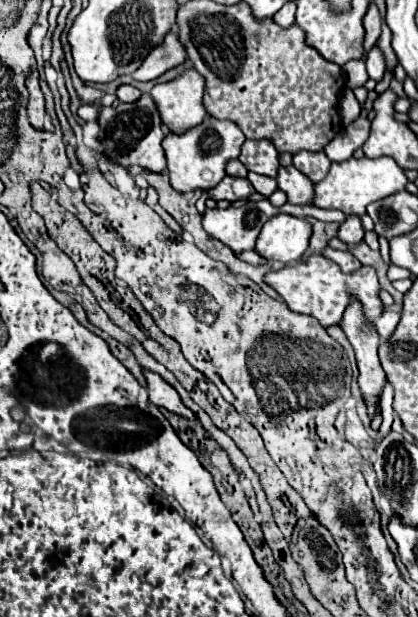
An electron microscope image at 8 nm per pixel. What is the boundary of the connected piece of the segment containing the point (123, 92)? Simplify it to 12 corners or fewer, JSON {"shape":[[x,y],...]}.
{"shape":[[121,84],[117,98],[121,102],[139,100],[141,92],[135,86]]}

